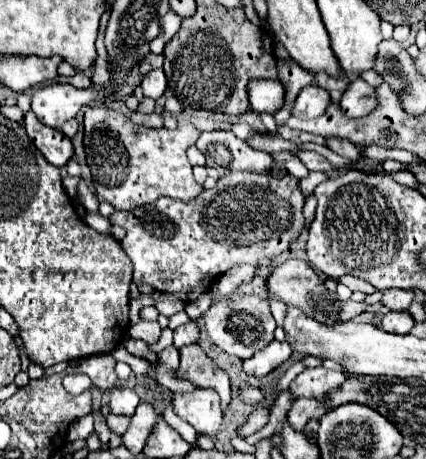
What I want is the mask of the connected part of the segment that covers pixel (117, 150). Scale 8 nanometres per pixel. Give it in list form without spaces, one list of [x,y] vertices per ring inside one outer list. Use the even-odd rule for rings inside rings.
[[[105,106],[87,108],[85,112],[85,152],[93,174],[95,194],[117,210],[133,210],[153,204],[161,196],[175,200],[193,200],[203,188],[195,182],[185,150],[197,142],[201,130],[190,122],[191,115],[182,111],[177,130],[137,128],[123,114]]]

